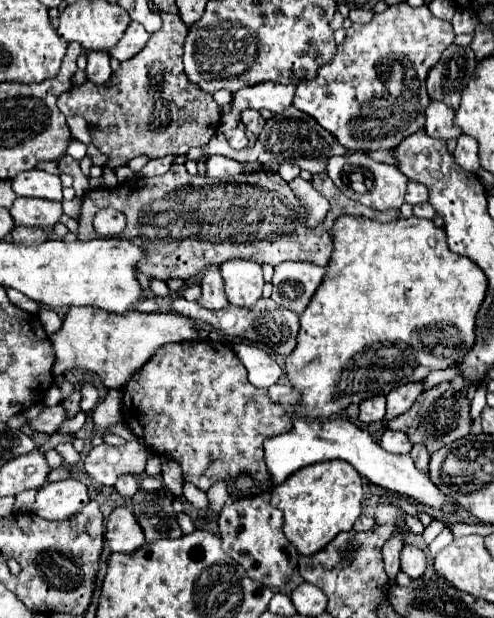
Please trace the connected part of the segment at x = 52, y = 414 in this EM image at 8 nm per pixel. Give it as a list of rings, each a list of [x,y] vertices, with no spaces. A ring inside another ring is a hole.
[[[58,404],[58,406],[44,406],[44,410],[38,414],[36,420],[30,420],[30,428],[34,432],[42,432],[46,436],[52,434],[52,428],[58,428],[62,424],[62,420],[66,418],[66,412],[64,408]],[[54,424],[54,426],[52,426]]]

